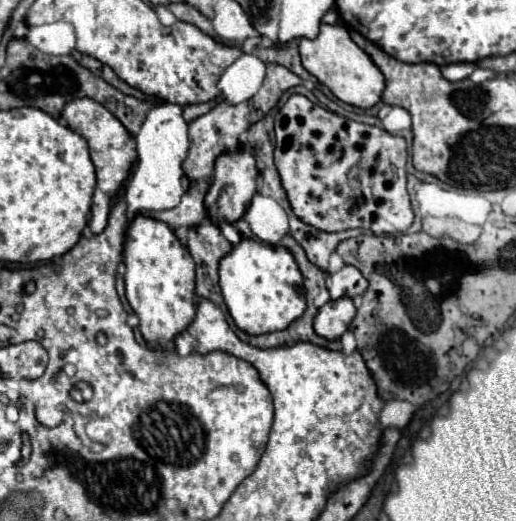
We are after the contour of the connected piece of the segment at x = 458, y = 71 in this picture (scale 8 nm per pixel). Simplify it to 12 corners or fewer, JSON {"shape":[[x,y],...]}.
{"shape":[[472,62],[448,64],[442,68],[446,80],[468,78],[476,64]]}

